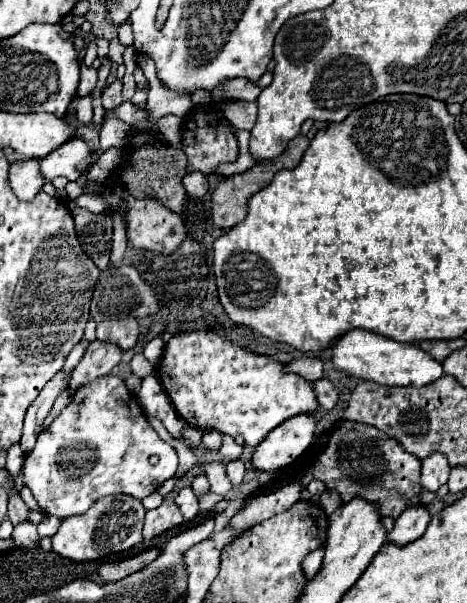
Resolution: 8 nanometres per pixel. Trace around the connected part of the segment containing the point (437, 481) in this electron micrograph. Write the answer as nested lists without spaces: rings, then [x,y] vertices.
[[[431,453],[429,457],[421,459],[421,485],[427,491],[437,491],[449,479],[449,463],[445,461],[443,453]]]

